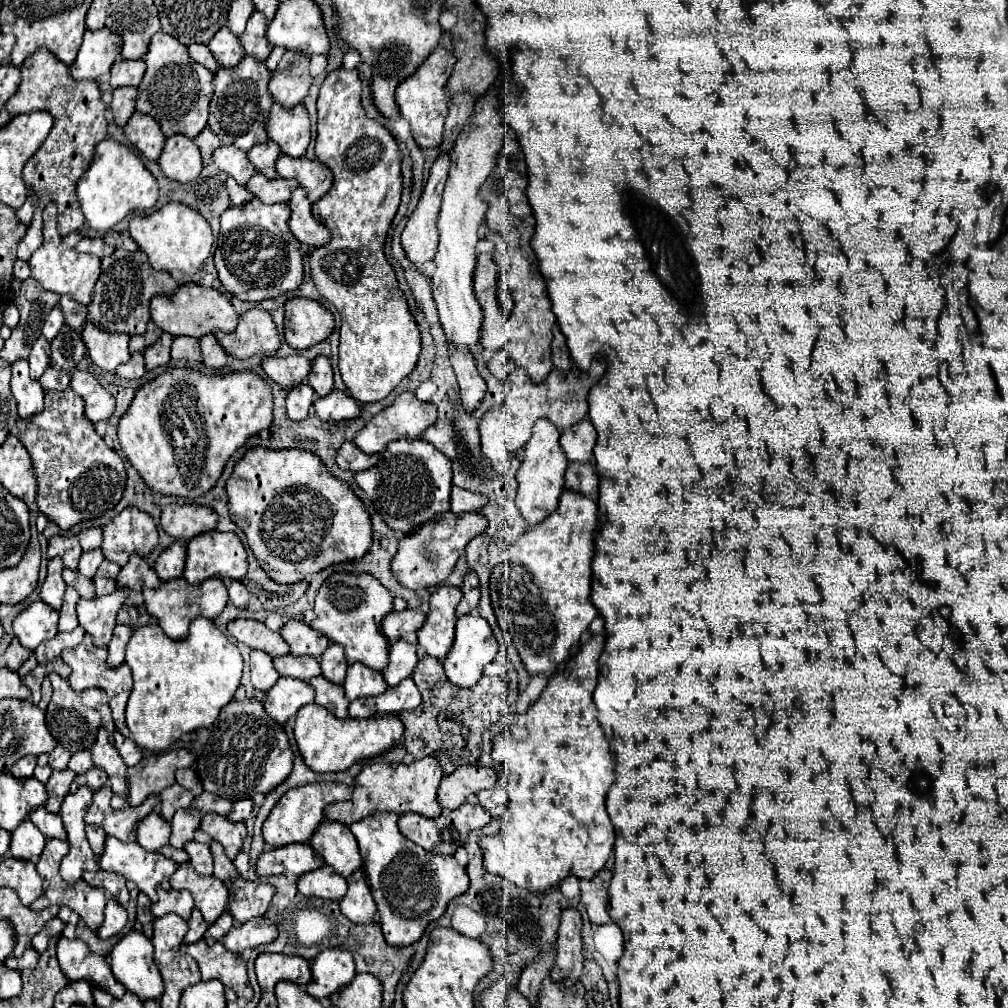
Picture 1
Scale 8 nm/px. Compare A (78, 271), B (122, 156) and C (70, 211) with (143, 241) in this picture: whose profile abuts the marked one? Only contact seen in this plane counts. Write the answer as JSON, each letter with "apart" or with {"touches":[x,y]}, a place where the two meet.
{"A":"apart","B":{"touches":[143,212]},"C":"apart"}

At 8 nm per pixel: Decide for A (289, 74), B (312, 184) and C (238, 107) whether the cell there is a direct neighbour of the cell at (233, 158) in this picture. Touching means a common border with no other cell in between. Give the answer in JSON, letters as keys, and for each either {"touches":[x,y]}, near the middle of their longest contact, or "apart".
{"A":"apart","B":"apart","C":{"touches":[235,147]}}

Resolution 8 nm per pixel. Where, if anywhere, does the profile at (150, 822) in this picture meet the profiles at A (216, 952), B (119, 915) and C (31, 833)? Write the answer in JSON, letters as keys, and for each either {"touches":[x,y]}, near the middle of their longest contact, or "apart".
{"A":"apart","B":"apart","C":"apart"}

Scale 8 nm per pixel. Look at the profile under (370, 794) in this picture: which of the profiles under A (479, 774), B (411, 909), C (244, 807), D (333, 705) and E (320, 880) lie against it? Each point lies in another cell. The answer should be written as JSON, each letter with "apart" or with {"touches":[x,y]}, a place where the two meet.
{"A":{"touches":[436,795]},"B":{"touches":[374,814]},"C":"apart","D":"apart","E":"apart"}

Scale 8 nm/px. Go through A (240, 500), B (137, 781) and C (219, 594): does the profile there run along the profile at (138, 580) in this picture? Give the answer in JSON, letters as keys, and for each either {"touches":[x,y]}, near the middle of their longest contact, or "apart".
{"A":"apart","B":"apart","C":{"touches":[151,587]}}

